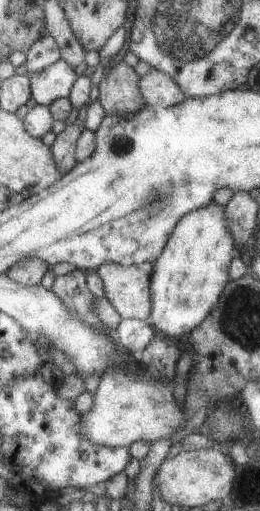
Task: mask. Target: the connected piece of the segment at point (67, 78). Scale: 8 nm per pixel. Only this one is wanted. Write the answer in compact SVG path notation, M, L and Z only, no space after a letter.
M61 58L28 77L31 97L37 105L44 106L48 106L54 99L67 98L77 79L73 68Z

